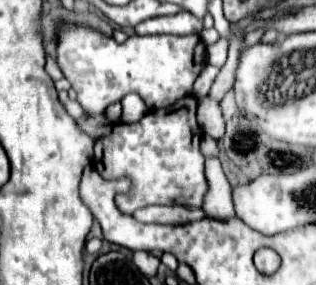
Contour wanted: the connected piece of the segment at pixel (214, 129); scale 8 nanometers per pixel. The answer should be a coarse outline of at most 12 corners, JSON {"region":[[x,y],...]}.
{"region":[[214,99],[198,101],[198,123],[214,139],[224,135],[222,111]]}

